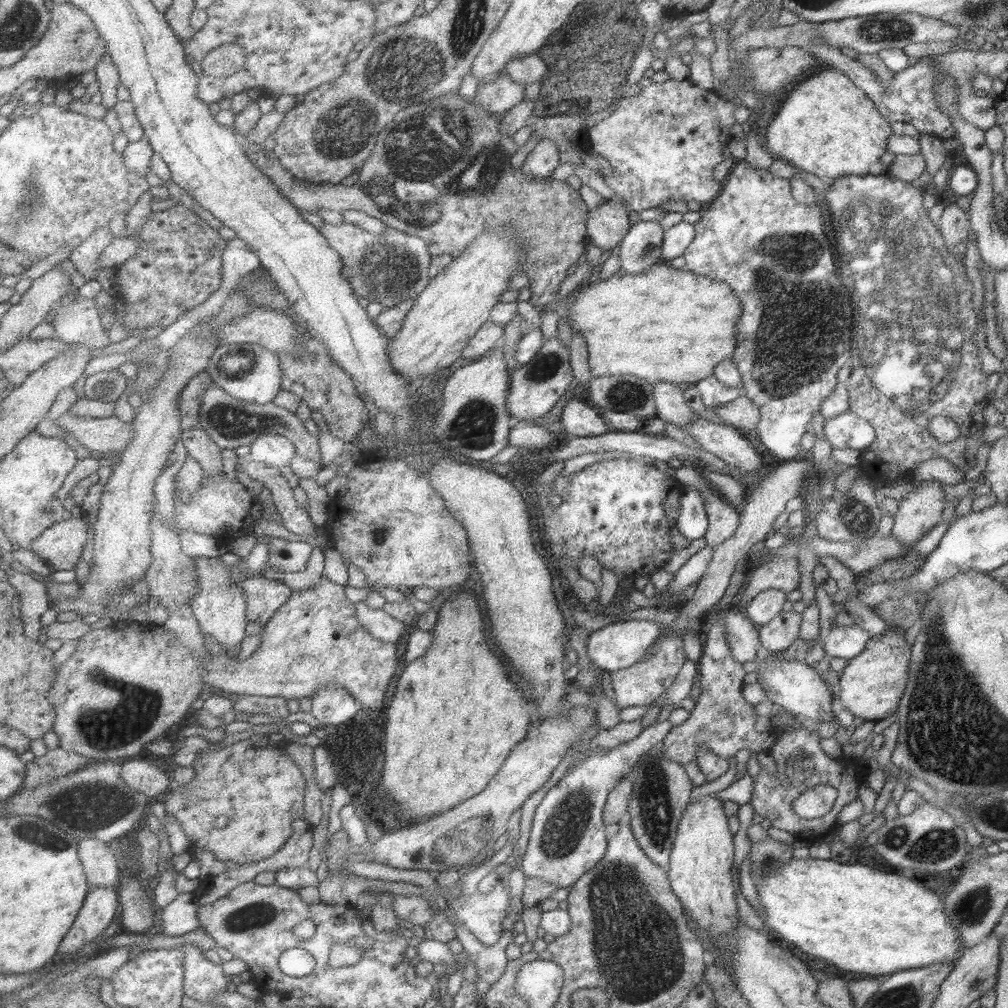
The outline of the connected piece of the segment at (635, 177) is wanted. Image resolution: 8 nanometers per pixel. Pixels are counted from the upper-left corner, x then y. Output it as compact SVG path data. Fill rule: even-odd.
M669 79L640 89L638 96L621 98L614 112L586 132L591 149L611 166L611 174L603 176L605 184L613 190L610 200L623 200L627 208L636 213L655 208L665 200L695 200L709 204L721 190L722 182L717 182L712 172L716 165L724 165L721 150L731 142L729 130L735 122L735 106L722 100L715 90L702 90L687 79L681 82Z

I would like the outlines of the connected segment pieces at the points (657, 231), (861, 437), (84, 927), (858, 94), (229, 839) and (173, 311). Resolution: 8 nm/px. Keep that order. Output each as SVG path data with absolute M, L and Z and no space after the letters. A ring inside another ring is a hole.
M639 221L617 244L619 264L623 272L639 274L653 264L666 262L661 256L664 230L657 222Z
M849 410L823 420L822 431L831 448L861 451L875 440L874 428Z
M92 886L76 923L61 942L60 954L75 954L100 938L119 910L119 887Z
M821 67L821 72L803 80L793 88L775 118L767 126L766 152L773 159L787 161L797 169L829 181L837 176L867 174L880 170L880 157L888 150L888 139L892 136L889 124L879 115L874 103L868 99L861 88L857 88L840 70Z
M235 736L226 743L221 750L215 751L211 749L198 750L194 763L192 764L193 770L195 771L195 777L189 783L183 785L173 784L171 788L171 794L165 796L165 808L169 818L177 819L184 833L189 840L189 849L187 852L193 857L195 852L191 849L204 849L213 852L215 858L221 863L235 862L241 865L250 865L253 863L259 863L269 857L276 855L277 852L284 848L284 845L288 843L291 835L295 834L294 822L299 819L305 819L305 788L307 788L307 782L305 782L305 776L301 772L301 768L295 764L294 760L291 759L287 754L281 753L280 746L266 745L264 747L256 747L248 739L242 740L240 737ZM219 816L227 817L227 825L225 827L215 827L215 820Z
M179 204L163 212L153 213L142 228L132 236L139 242L137 254L117 265L119 278L121 278L121 295L125 298L125 330L133 335L139 334L138 330L147 328L148 333L162 331L171 324L176 323L185 312L193 308L201 307L202 304L224 283L223 255L227 249L229 240L219 234L219 230L211 228L203 218L199 218L195 212Z

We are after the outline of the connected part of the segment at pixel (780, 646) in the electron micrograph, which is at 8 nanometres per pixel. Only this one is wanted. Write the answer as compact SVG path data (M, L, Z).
M779 611L773 619L761 625L758 640L764 653L777 653L787 650L798 638L802 614Z

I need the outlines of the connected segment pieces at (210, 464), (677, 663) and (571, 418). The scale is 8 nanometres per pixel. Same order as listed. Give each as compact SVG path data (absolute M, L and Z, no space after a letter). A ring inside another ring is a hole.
M200 426L193 429L185 429L182 434L182 442L188 450L189 456L197 459L205 469L205 476L217 477L226 473L224 466L224 454L221 448L209 432Z
M660 635L654 642L655 651L645 659L624 669L609 671L611 688L615 693L615 707L620 710L626 707L651 705L654 701L671 686L679 668L686 660L682 645L681 635Z
M586 399L569 400L563 408L560 422L566 436L601 436L612 430L608 420Z

